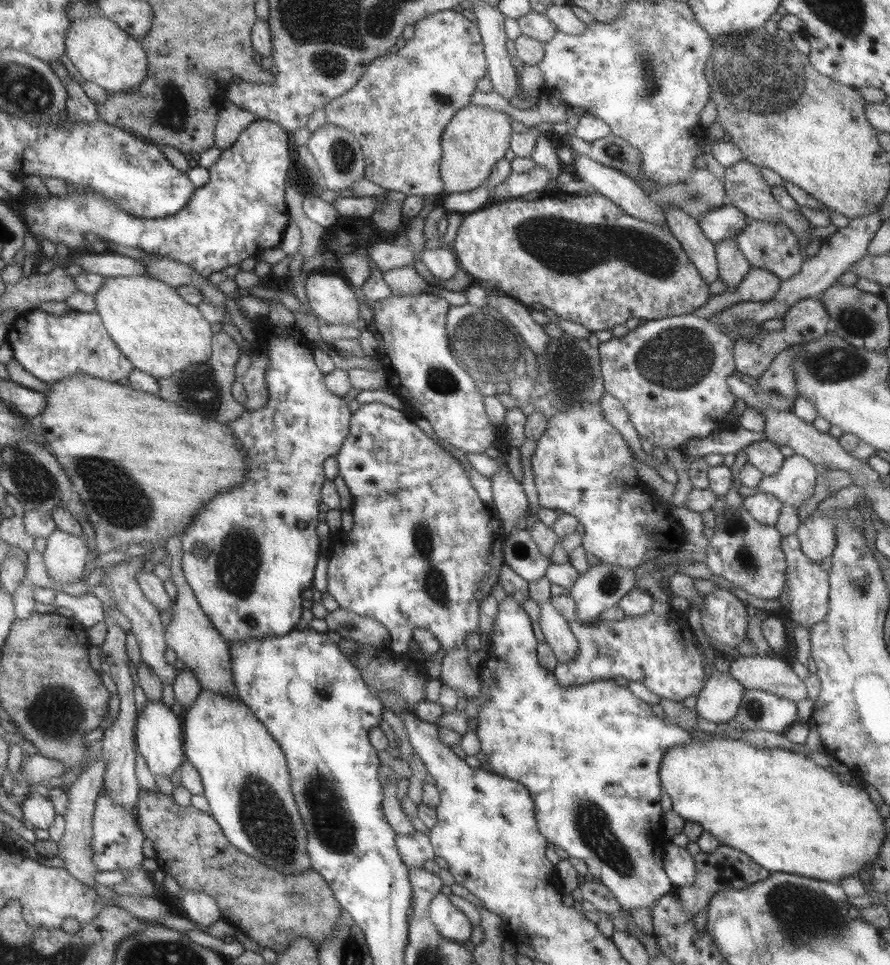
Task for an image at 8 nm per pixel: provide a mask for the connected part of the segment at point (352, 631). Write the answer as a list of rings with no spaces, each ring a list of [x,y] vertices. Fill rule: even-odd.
[[[338,608],[327,612],[323,618],[329,631],[337,632],[341,637],[351,638],[371,646],[388,645],[389,631],[371,617],[365,617],[355,612]]]

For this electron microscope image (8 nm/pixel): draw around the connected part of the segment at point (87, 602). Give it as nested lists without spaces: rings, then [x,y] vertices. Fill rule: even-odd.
[[[56,592],[54,607],[64,607],[72,612],[73,620],[88,629],[103,620],[103,604],[92,594],[72,597],[67,592]]]

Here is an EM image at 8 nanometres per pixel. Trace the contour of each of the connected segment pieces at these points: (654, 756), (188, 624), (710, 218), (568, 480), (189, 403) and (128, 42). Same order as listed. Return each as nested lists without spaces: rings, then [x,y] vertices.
[[[506,595],[506,598],[503,598],[498,603],[497,613],[495,613],[495,619],[493,619],[493,627],[491,627],[491,632],[488,635],[489,640],[491,640],[489,650],[487,657],[481,662],[478,670],[479,684],[481,684],[479,685],[479,692],[485,694],[485,698],[487,698],[485,704],[478,704],[479,707],[477,708],[478,713],[476,717],[477,729],[474,730],[479,739],[480,752],[485,754],[485,758],[487,758],[487,762],[489,762],[489,766],[491,766],[491,770],[495,774],[519,781],[519,783],[525,785],[527,791],[530,792],[531,799],[533,799],[538,831],[546,838],[546,842],[549,845],[559,846],[568,856],[583,860],[587,865],[588,872],[593,877],[599,878],[600,883],[609,889],[609,892],[611,892],[617,903],[619,903],[620,908],[631,912],[633,909],[653,906],[659,897],[672,892],[674,888],[663,870],[662,847],[665,837],[661,818],[663,810],[659,804],[662,787],[659,780],[659,762],[661,762],[663,753],[667,748],[690,744],[690,742],[695,742],[697,737],[702,739],[703,742],[706,742],[708,736],[694,735],[692,732],[672,722],[668,725],[664,724],[662,718],[657,717],[651,711],[650,705],[635,698],[628,688],[617,685],[614,679],[599,679],[587,681],[585,684],[561,687],[555,681],[554,671],[543,669],[538,665],[536,657],[537,640],[533,635],[531,622],[522,606],[511,596]]]
[[[176,535],[169,537],[164,545],[164,549],[168,554],[171,578],[176,587],[174,612],[170,615],[167,627],[163,629],[165,644],[175,652],[175,656],[183,662],[185,668],[189,668],[191,672],[195,673],[201,688],[237,699],[239,694],[235,690],[233,674],[231,674],[231,666],[229,666],[229,661],[231,661],[231,658],[229,658],[229,645],[223,639],[223,635],[213,628],[207,615],[201,611],[199,603],[196,602],[183,576],[181,568],[183,552],[181,552],[182,543],[180,538]]]
[[[727,202],[719,208],[707,210],[696,222],[703,235],[715,244],[727,236],[738,235],[747,226],[748,221],[747,215]]]
[[[579,402],[573,404],[569,410],[565,412],[559,412],[555,414],[553,418],[549,418],[545,430],[543,430],[541,436],[535,443],[535,450],[530,459],[531,469],[534,475],[534,488],[537,494],[537,501],[539,507],[549,508],[550,510],[556,510],[558,512],[567,513],[583,525],[585,533],[582,537],[581,546],[585,552],[593,554],[600,562],[607,564],[617,564],[621,567],[635,569],[645,562],[645,551],[653,545],[658,552],[670,553],[677,550],[679,546],[685,543],[683,532],[676,524],[676,521],[672,518],[672,514],[667,511],[659,502],[657,494],[653,493],[652,489],[639,479],[635,474],[635,470],[631,467],[631,460],[633,459],[633,453],[628,446],[628,443],[623,439],[621,434],[604,418],[599,404],[591,404],[591,402]]]
[[[222,330],[212,334],[211,353],[203,363],[191,365],[181,371],[175,371],[173,375],[158,378],[159,391],[157,395],[171,404],[183,406],[193,413],[201,414],[207,420],[213,422],[228,423],[241,416],[247,408],[237,402],[231,394],[231,385],[237,380],[233,376],[235,362],[239,358],[241,348]]]
[[[101,13],[94,18],[70,22],[65,31],[64,54],[84,81],[93,82],[107,93],[137,90],[137,85],[147,75],[147,60],[138,40]]]

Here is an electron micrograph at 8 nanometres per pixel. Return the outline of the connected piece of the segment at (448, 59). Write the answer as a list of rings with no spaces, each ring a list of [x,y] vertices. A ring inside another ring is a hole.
[[[445,10],[432,13],[431,15],[421,18],[415,25],[415,32],[410,40],[406,40],[405,46],[399,49],[394,49],[384,56],[378,57],[367,65],[365,72],[353,87],[347,89],[347,92],[341,94],[337,98],[330,100],[324,106],[324,120],[331,127],[338,127],[343,131],[348,131],[357,143],[364,156],[365,168],[363,168],[364,177],[375,184],[385,188],[386,190],[395,190],[402,192],[405,196],[427,196],[439,194],[443,192],[443,181],[439,178],[439,164],[441,160],[441,134],[449,120],[458,112],[460,108],[469,105],[469,98],[476,90],[477,81],[487,75],[487,64],[484,56],[482,41],[480,34],[475,25],[473,25],[465,16],[454,10]]]

